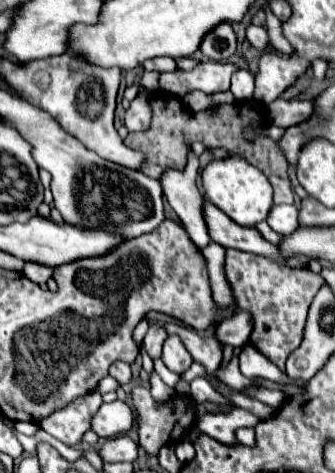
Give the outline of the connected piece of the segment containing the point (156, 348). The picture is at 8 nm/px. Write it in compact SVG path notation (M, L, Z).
M150 326L148 334L144 336L144 342L142 342L142 346L144 346L146 354L148 354L152 360L160 358L160 354L162 354L162 344L164 344L166 336L168 336L168 334L166 334L164 330L160 330L158 326Z

